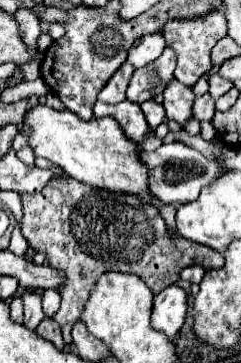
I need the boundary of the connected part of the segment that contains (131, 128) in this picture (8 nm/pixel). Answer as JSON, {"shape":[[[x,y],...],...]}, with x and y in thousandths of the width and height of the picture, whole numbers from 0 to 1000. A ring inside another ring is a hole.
{"shape":[[[398,278],[390,322],[423,322],[423,317],[465,317],[498,339],[515,372],[556,394],[589,388],[598,366],[614,361],[614,339],[581,306],[581,289],[564,289],[548,278],[506,278],[490,289],[448,289],[448,284]]]}

